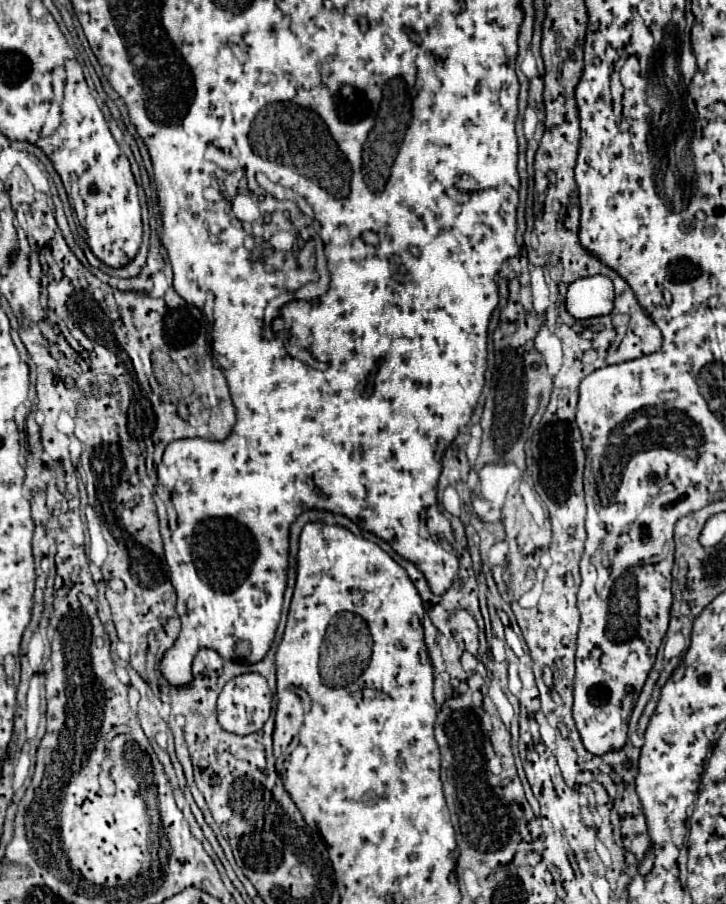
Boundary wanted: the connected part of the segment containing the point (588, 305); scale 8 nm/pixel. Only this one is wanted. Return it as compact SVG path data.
M606 276L578 278L568 286L566 310L574 318L590 320L610 314L614 308L614 286Z

